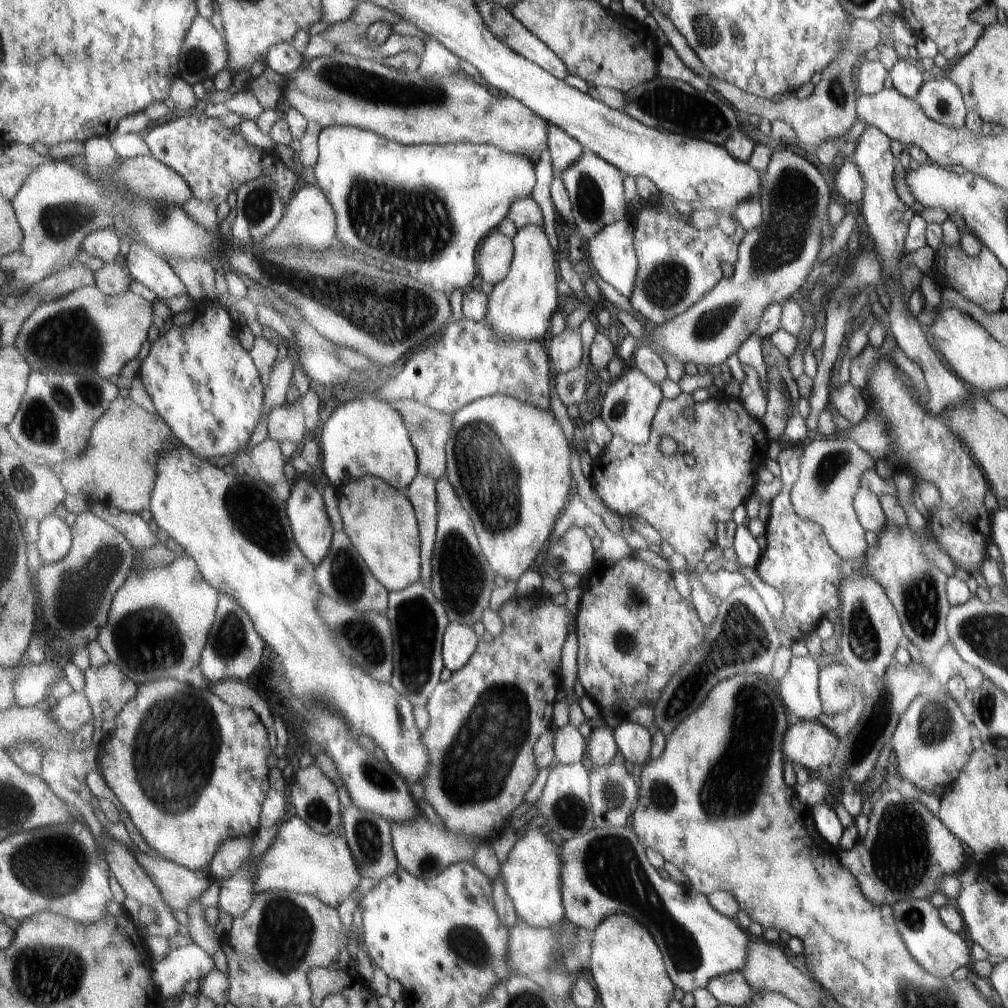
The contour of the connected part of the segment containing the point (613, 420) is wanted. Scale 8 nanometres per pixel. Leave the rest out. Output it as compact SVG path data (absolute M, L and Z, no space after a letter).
M638 367L626 372L605 393L600 417L614 436L621 436L632 444L645 445L652 436L652 425L660 405L664 403L664 390L649 379Z

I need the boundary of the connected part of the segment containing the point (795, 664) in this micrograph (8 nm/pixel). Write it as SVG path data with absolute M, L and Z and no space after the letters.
M809 656L792 657L783 679L779 681L778 697L799 721L815 721L822 714L818 694L819 670L820 663Z

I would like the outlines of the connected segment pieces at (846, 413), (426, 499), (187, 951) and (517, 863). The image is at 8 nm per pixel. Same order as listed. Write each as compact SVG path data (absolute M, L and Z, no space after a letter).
M848 381L841 387L829 388L827 400L843 419L857 425L866 414L867 403L861 398L860 392L851 386Z
M421 474L406 489L406 496L416 509L422 541L422 579L432 585L434 549L438 534L437 480L429 474Z
M195 943L172 950L161 963L155 962L153 969L160 995L176 1001L189 981L201 981L216 970L212 957Z
M538 823L528 828L525 836L517 842L511 851L507 862L502 864L501 873L505 880L505 888L513 900L518 917L530 926L551 927L556 929L561 920L566 918L564 908L563 884L564 866L560 858L560 847L555 846L541 830Z

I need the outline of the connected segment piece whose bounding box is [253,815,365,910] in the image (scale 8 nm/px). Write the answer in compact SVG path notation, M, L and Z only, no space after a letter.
M297 815L282 824L273 844L260 859L262 862L253 866L253 882L255 882L253 890L255 892L287 890L288 892L302 893L315 896L317 900L321 900L325 905L337 910L345 903L345 900L351 898L359 890L361 878L365 877L361 874L360 865L345 838L335 833L321 835Z

